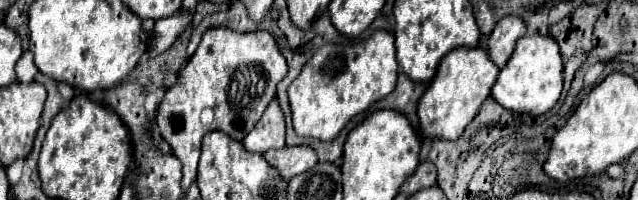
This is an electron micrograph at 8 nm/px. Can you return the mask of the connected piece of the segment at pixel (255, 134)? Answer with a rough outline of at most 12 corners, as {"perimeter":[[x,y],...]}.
{"perimeter":[[273,98],[243,138],[249,152],[285,146],[285,118]]}

